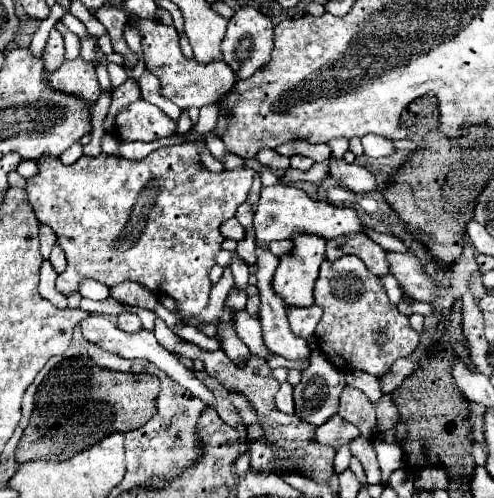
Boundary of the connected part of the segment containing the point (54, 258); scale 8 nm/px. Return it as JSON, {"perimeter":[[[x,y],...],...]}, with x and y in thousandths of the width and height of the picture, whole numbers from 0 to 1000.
{"perimeter":[[[119,492],[107,496],[99,524],[103,524],[103,532],[107,532],[107,540],[111,540],[115,548],[128,548],[128,544],[132,544],[132,512],[128,512],[128,504],[123,504]]]}

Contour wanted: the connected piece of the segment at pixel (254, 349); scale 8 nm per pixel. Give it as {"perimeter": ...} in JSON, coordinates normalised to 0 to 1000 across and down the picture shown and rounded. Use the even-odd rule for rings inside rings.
{"perimeter":[[[484,624],[476,633],[476,661],[480,661],[484,681],[504,697],[508,713],[536,721],[536,725],[549,717],[549,705],[532,689],[528,649],[524,649],[520,637],[508,637],[500,624]]]}

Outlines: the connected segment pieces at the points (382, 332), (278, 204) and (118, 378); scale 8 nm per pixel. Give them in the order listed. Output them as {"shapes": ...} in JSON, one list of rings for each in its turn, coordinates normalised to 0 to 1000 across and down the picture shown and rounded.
{"shapes":[[[[719,512],[682,524],[658,520],[634,592],[638,608],[654,620],[654,637],[638,661],[646,701],[694,749],[723,741],[747,753],[779,753],[796,725],[828,717],[840,693],[848,693],[848,669],[828,653],[828,637],[804,624],[771,560],[751,552],[739,528]]],[[[569,367],[528,380],[528,404],[516,424],[512,452],[516,452],[520,488],[536,500],[549,484],[585,480],[589,468],[597,468],[597,464],[638,468],[638,472],[650,472],[654,480],[674,480],[694,468],[735,464],[735,448],[727,444],[719,420],[678,416],[658,404],[634,404],[617,384],[601,380],[597,371],[569,371]]],[[[176,717],[132,721],[119,733],[111,733],[95,749],[95,757],[83,765],[83,773],[75,777],[71,821],[67,821],[67,833],[63,833],[63,845],[59,845],[55,861],[47,865],[47,878],[38,886],[30,922],[38,930],[67,926],[67,922],[128,926],[140,914],[156,914],[156,910],[172,906],[176,898],[192,894],[213,873],[257,869],[257,865],[281,861],[285,853],[294,853],[318,829],[318,809],[314,809],[318,793],[322,793],[322,761],[314,753],[221,745],[221,741],[196,737]]]]}

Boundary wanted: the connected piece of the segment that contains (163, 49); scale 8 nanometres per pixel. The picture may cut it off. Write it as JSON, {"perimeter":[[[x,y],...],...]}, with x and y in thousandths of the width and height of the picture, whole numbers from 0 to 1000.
{"perimeter":[[[261,30],[257,50],[273,50],[281,58],[294,139],[322,159],[326,191],[346,199],[358,215],[379,219],[379,215],[411,215],[435,207],[447,199],[447,191],[460,191],[476,171],[472,143],[449,116],[419,129],[399,127],[395,118],[379,118],[366,106],[362,66],[354,62],[354,54],[338,54],[318,38],[285,38],[277,30]]]}

